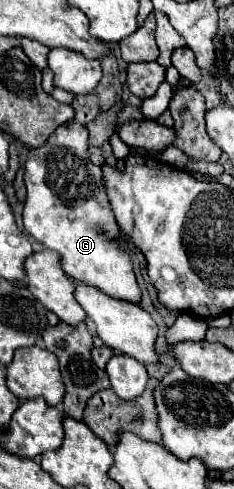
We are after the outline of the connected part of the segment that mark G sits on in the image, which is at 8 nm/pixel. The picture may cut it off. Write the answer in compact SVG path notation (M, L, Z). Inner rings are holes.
M78 122L58 126L48 142L36 150L26 148L26 232L50 250L62 254L64 272L82 284L90 284L104 294L140 304L142 292L138 288L132 260L120 248L120 228L106 196L102 168L88 160L88 130ZM62 188L62 200L60 190Z

